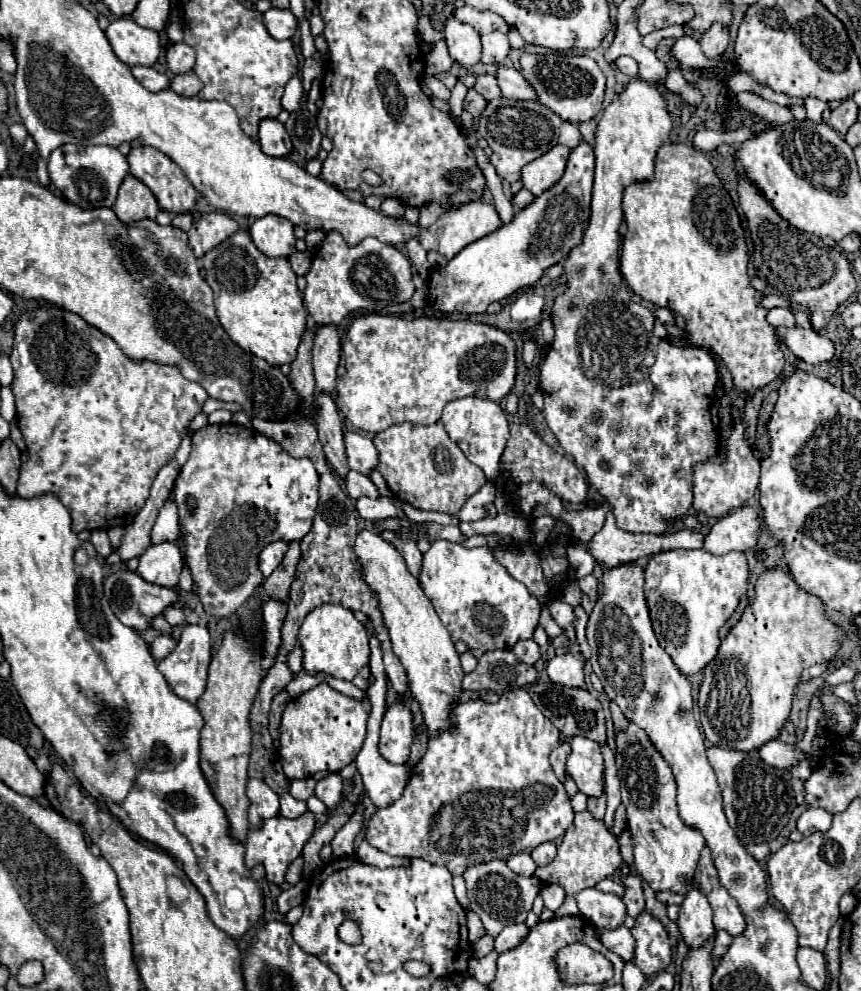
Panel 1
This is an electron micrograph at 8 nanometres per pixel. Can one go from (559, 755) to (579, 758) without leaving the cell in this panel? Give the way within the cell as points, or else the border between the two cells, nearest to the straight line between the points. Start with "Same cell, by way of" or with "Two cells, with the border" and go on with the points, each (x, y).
Two cells, with the border (567, 776), (566, 763), (571, 753), (571, 745), (569, 743)

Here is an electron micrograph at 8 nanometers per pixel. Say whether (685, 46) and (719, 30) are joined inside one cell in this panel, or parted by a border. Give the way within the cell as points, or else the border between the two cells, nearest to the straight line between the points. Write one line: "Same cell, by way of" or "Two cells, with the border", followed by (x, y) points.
Two cells, with the border (699, 41), (700, 45), (702, 46), (702, 51), (704, 51), (704, 53), (709, 58), (714, 58), (722, 54)

